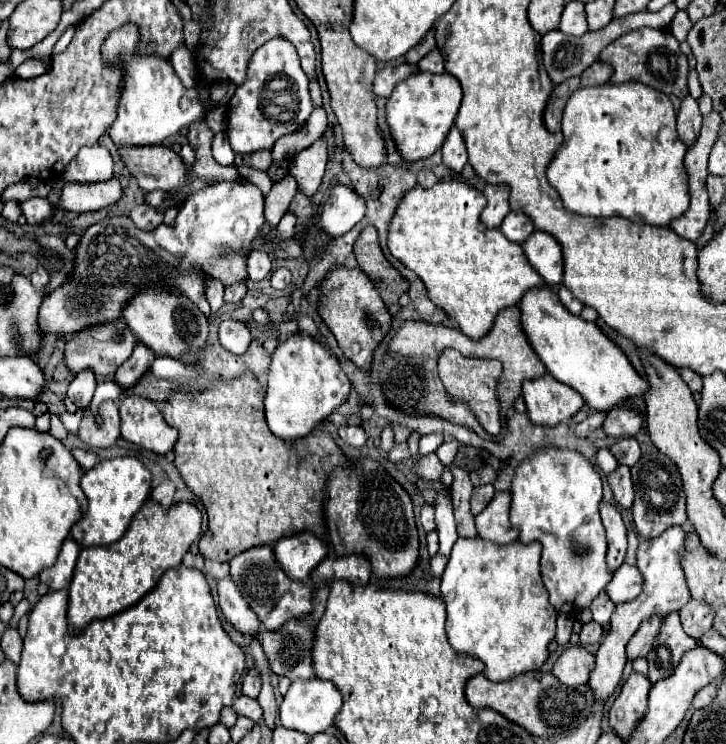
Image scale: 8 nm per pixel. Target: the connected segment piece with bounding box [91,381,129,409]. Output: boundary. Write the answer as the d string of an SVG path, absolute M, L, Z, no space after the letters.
M107 381L107 383L99 383L97 385L97 391L95 391L95 397L91 401L91 409L95 409L99 403L103 401L119 401L129 389L121 389L117 387L113 381Z

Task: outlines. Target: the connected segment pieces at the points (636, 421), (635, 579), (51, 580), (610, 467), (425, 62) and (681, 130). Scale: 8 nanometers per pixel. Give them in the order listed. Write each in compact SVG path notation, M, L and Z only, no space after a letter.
M615 407L607 413L603 429L611 437L635 437L643 427L643 415L629 407Z
M623 563L613 579L607 583L605 591L609 595L609 599L619 605L619 603L625 603L625 601L631 601L633 597L637 597L641 593L641 587L643 587L643 579L641 579L641 573L637 571L635 565L627 565Z
M71 537L65 539L57 561L51 567L47 567L45 571L41 571L41 575L39 575L41 583L45 583L49 589L65 589L65 587L69 587L73 571L75 571L77 555L79 555L79 545Z
M599 449L599 453L597 453L597 465L605 471L605 473L611 473L611 471L615 471L617 469L617 459L607 451L607 449Z
M437 49L429 51L419 63L417 63L417 69L419 71L429 71L429 73L443 73L443 57Z
M687 95L681 101L681 109L679 109L679 115L677 115L677 133L679 133L679 139L687 147L691 147L697 141L699 131L701 131L699 105L697 105L697 101L691 95Z

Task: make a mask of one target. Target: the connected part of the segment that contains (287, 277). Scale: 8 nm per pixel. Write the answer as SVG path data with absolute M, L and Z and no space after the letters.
M281 267L281 269L275 269L273 275L271 275L271 287L273 289L285 289L287 285L291 283L291 271Z

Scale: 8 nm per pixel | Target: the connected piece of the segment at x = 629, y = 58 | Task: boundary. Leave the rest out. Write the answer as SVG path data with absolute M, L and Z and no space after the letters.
M641 27L637 31L625 33L621 39L609 43L599 55L601 61L609 63L613 67L611 83L627 83L627 81L639 81L645 83L665 95L675 95L683 99L687 89L687 57L679 49L679 41L671 35L667 29L649 29Z

